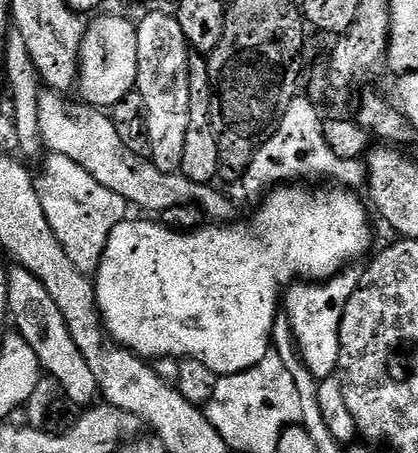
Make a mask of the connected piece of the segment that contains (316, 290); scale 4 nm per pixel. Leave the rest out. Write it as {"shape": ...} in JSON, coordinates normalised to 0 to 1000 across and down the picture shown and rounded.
{"shape":[[[828,594],[775,620],[703,623],[677,651],[677,687],[701,728],[725,806],[734,806],[761,841],[809,826],[811,717],[821,709],[821,682],[830,682],[830,664],[840,664],[840,647],[849,647],[864,618],[864,598],[842,596]]]}

